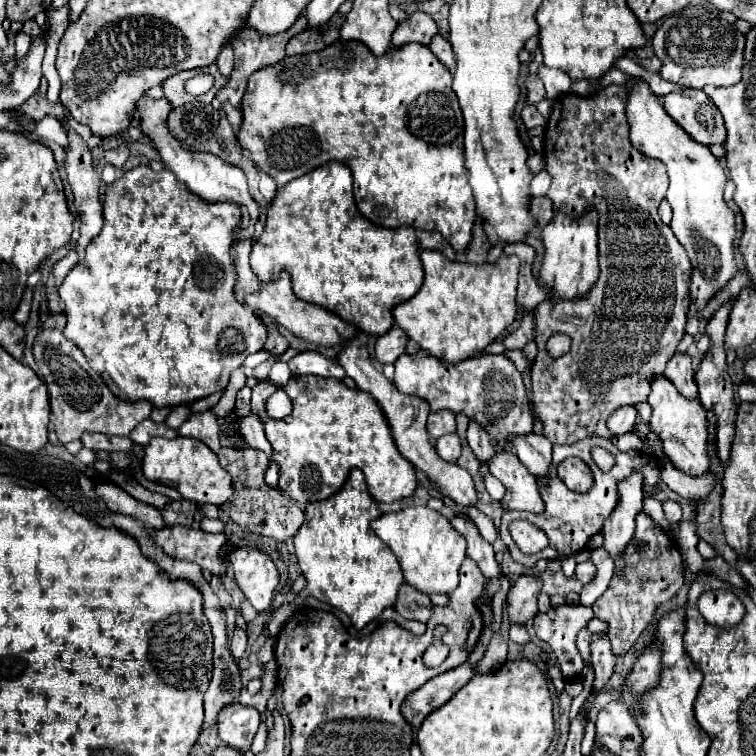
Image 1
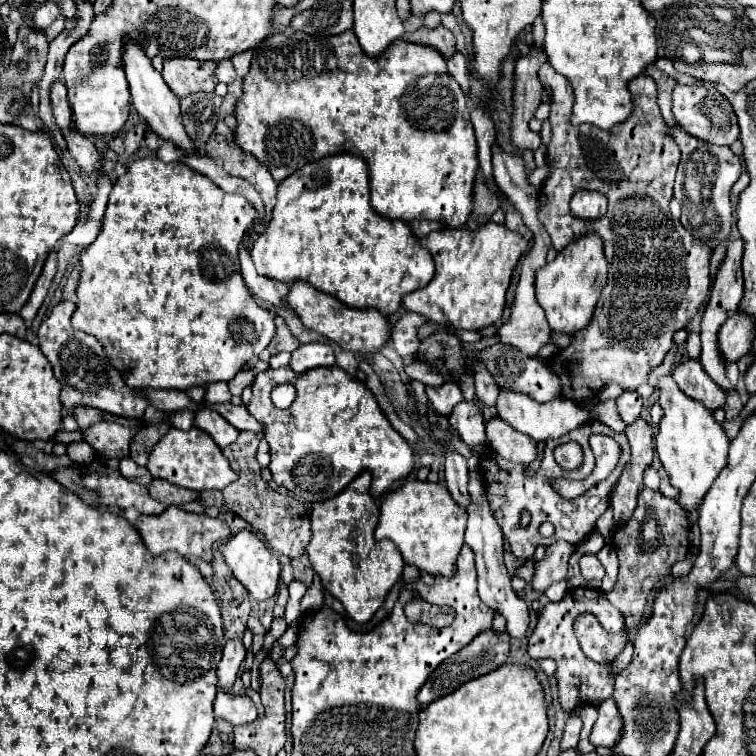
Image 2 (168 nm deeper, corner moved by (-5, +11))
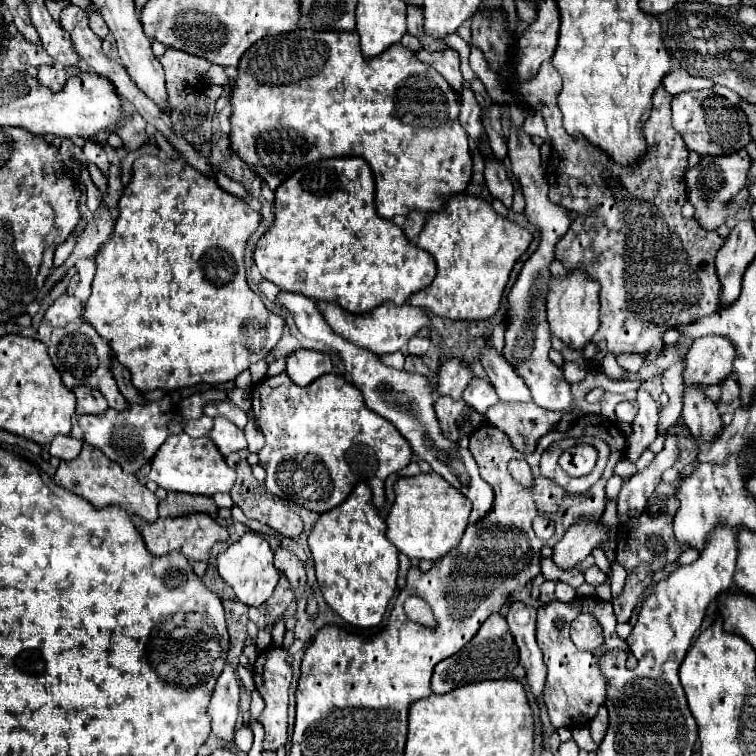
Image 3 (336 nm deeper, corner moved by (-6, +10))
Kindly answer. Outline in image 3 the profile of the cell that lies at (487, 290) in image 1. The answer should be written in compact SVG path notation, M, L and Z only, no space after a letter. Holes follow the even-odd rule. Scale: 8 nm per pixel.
M465 192L453 194L445 210L425 220L417 238L417 246L435 258L437 276L431 286L413 294L409 304L451 320L491 318L501 304L515 262L525 254L531 240L533 236L527 228L499 216L487 200Z

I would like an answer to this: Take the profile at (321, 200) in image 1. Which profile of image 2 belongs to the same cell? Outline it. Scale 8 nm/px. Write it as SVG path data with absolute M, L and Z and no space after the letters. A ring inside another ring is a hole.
M336 153L320 161L312 161L302 173L292 173L278 183L272 219L264 233L254 241L252 261L264 277L284 283L302 279L314 289L340 299L348 307L372 307L386 317L400 309L404 295L426 287L434 277L434 259L414 237L412 229L404 221L380 217L372 209L368 167L366 161L354 153Z

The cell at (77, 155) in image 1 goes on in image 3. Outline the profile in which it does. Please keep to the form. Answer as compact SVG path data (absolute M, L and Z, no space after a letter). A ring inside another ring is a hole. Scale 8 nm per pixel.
M51 64L51 66L41 66L39 68L39 74L37 74L39 82L47 88L51 88L53 92L59 92L61 86L65 84L65 80L69 78L67 70L63 66L57 66L57 64Z

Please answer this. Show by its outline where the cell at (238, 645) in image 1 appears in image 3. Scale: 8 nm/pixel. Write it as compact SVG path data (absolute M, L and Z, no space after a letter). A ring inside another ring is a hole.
M225 666L223 674L217 680L211 704L209 704L209 716L213 734L227 744L233 744L235 736L235 722L237 722L237 704L239 704L239 682L237 674L231 666Z

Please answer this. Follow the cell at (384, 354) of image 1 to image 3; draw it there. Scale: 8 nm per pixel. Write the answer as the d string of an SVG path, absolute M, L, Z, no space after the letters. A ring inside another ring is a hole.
M413 336L409 340L409 354L411 356L423 356L429 348L429 340L427 338L419 338L419 336Z

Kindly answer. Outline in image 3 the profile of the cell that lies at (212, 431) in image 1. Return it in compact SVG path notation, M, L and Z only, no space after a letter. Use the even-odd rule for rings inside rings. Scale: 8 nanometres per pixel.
M215 418L215 426L209 436L217 444L217 448L223 456L229 456L237 450L247 448L247 440L245 440L243 430L233 426L233 422L225 422L225 418Z

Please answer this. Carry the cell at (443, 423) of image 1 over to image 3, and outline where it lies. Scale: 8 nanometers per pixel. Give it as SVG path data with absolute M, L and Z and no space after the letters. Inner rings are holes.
M447 358L439 368L437 380L437 394L447 394L453 400L459 400L465 386L473 378L473 370L461 358Z

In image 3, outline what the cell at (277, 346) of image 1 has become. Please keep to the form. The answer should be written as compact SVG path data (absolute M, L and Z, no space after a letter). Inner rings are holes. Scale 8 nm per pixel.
M285 332L283 338L279 340L279 344L273 348L273 352L275 352L277 358L287 358L291 352L295 352L299 348L303 348L303 344L299 342L299 338L293 336L293 334L289 334L289 332Z

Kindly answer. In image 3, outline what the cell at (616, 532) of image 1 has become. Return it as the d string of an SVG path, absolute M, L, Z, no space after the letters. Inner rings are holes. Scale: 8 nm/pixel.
M639 388L637 390L637 402L639 402L639 414L633 420L633 434L627 436L627 458L637 462L643 450L649 448L649 444L657 438L657 412L659 404L653 400L653 396Z

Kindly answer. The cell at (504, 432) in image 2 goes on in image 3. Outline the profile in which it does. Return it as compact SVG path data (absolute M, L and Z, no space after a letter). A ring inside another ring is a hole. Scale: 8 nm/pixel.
M497 402L487 410L487 422L501 428L517 450L531 454L535 450L537 438L551 432L559 420L559 412L549 412L535 402Z

